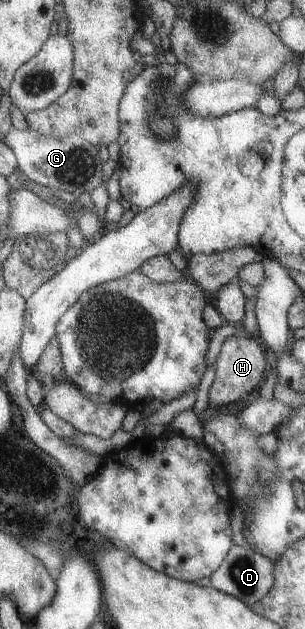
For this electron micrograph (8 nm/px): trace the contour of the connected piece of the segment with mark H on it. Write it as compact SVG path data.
M241 334L229 336L222 343L216 360L216 375L209 389L210 412L230 402L238 402L260 386L269 370L260 341L255 337L242 337Z

